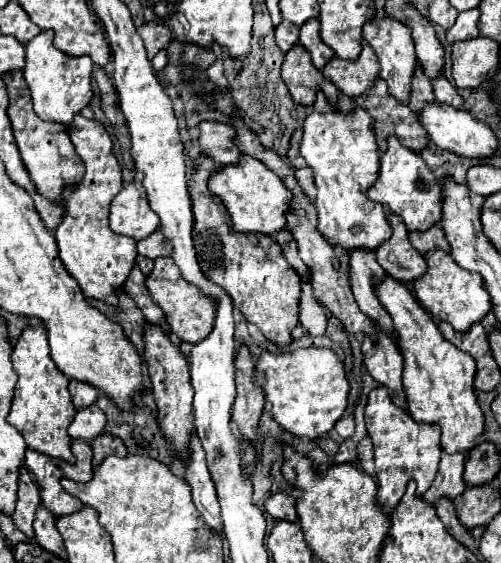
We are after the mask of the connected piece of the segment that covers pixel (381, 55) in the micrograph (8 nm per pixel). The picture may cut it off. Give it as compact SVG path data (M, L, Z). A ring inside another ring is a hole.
M383 17L383 19L369 19L363 25L363 39L373 47L379 65L381 65L381 77L387 81L389 91L395 99L405 101L409 97L409 83L411 83L411 71L417 65L417 55L415 55L415 43L411 37L411 29L407 25L403 25L397 19L391 17Z

